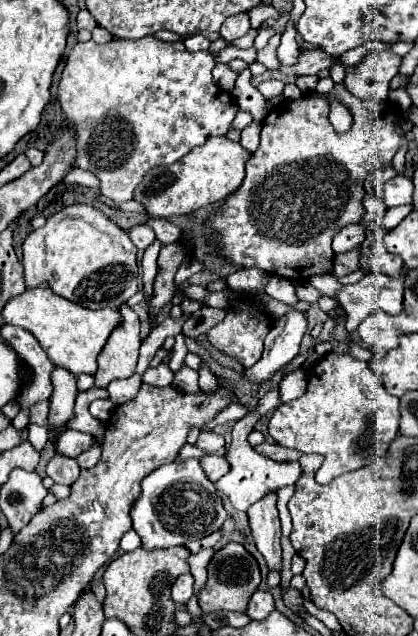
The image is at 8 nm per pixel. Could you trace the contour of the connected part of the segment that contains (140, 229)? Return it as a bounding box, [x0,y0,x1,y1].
[129,224,155,250]

